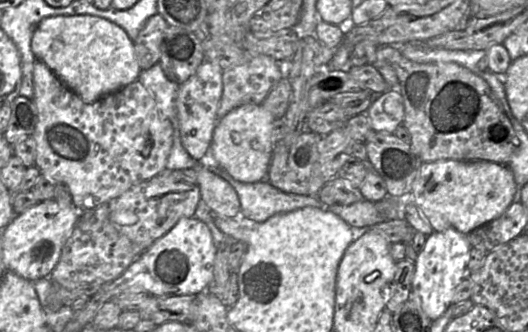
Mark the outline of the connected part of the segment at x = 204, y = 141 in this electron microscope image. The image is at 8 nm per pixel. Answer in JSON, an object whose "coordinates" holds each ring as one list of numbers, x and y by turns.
{"coordinates":[[204,60,196,72,179,85,176,107,179,120,181,143,188,154,197,162,209,156,210,144,217,123,217,111,223,93,223,70]]}

